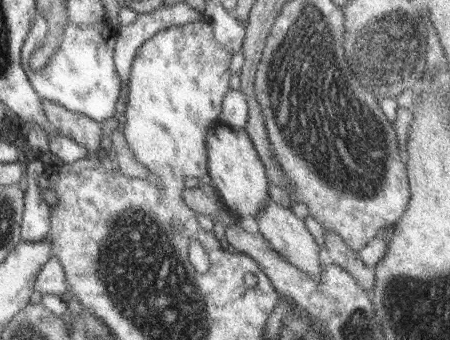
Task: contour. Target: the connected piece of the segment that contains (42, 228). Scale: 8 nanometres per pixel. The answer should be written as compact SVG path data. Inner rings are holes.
M29 157L25 164L28 182L23 195L21 235L25 241L44 241L51 231L49 214L53 208L39 195L40 189L37 186L37 177L45 171L45 167L39 157Z

